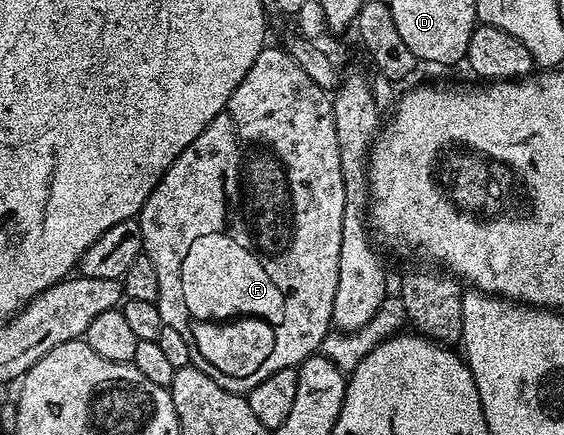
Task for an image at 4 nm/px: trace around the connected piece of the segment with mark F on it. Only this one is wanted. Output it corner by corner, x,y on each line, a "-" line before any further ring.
266,46
258,54
254,66
250,66
246,78
242,78
242,82
238,82
234,94
230,94
226,106
217,114
214,122
210,122
210,126
206,126
206,130
202,130
202,134
198,134
198,138
194,138
194,142
190,142
190,146
186,146
186,150
182,150
182,154
178,154
178,158
164,171
163,178
156,183
156,189
150,194
150,198
146,198
138,217
142,226
143,255
148,256
150,262
154,262
154,270
158,270
160,313
165,325
178,330
178,334
182,334
182,338
186,338
186,342
192,347
192,364
194,367
202,370
202,374
214,378
214,382
218,382
218,386
222,386
231,392
246,394
254,386
258,386
258,382
262,382
262,378
270,378
270,374
278,374
278,370
295,369
306,357
321,351
324,339
328,337
332,328
334,290
338,290
338,250
342,250
342,210
345,206
346,190
342,182
342,162
340,161
340,151
338,150
338,134
334,126
334,110
332,109
329,93
320,89
318,83
314,82
314,79
310,78
310,75
306,74
306,71
302,70
301,66
298,66
298,62
283,47
272,48
272,46

